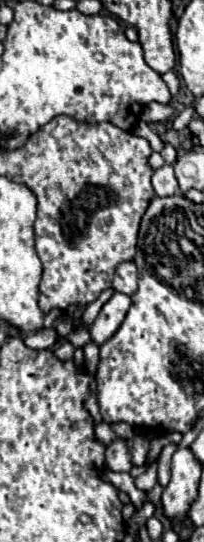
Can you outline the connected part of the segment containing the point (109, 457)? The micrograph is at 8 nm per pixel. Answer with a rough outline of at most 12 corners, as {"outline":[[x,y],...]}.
{"outline":[[123,439],[105,451],[105,467],[129,471],[131,457]]}

